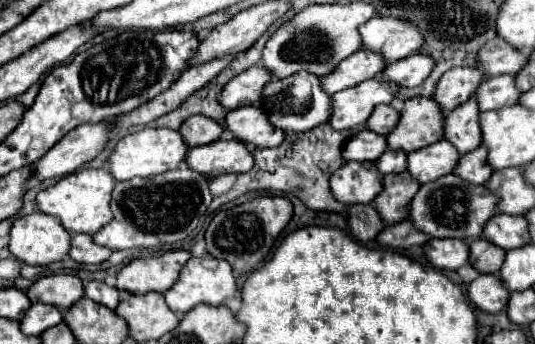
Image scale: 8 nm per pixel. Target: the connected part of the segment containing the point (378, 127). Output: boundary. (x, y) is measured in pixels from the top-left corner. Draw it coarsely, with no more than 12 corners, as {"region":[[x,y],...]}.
{"region":[[378,105],[366,121],[366,129],[388,135],[400,113],[390,105]]}

